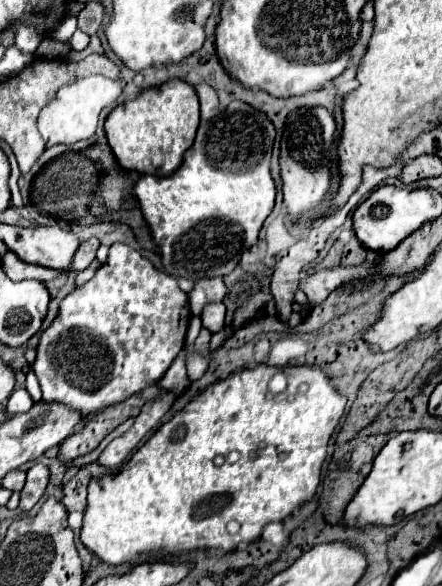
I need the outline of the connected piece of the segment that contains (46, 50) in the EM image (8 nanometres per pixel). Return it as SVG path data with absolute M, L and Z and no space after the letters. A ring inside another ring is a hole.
M44 37L40 47L36 49L36 57L44 57L44 59L66 59L70 53L70 43L68 41L54 41L50 37Z

